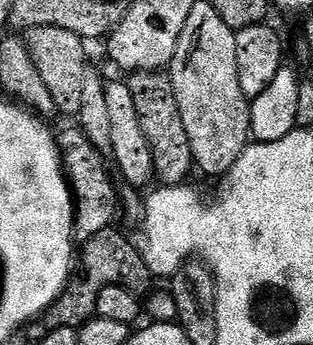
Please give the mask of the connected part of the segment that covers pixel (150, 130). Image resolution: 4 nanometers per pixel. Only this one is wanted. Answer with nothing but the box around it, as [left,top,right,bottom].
[127,71,194,186]

